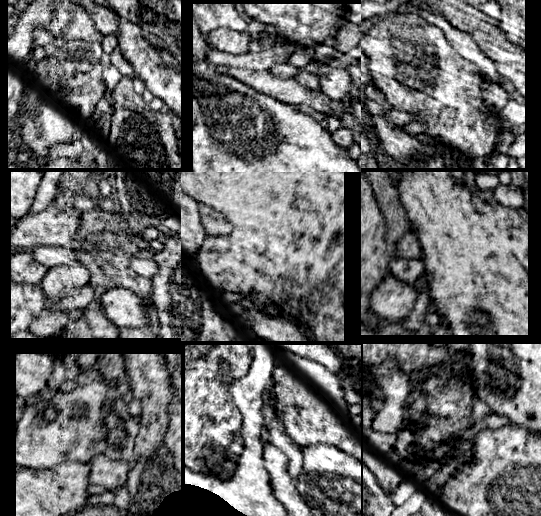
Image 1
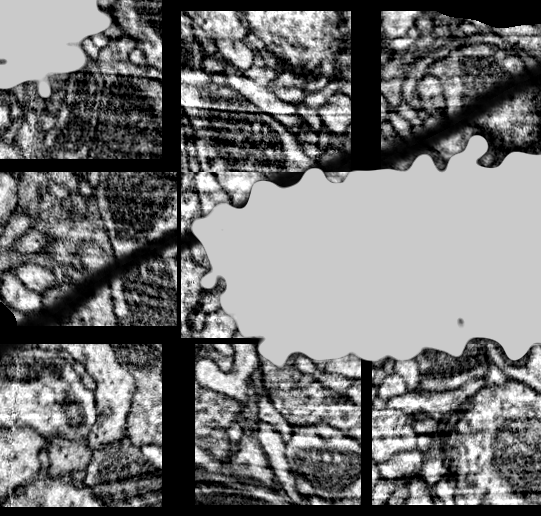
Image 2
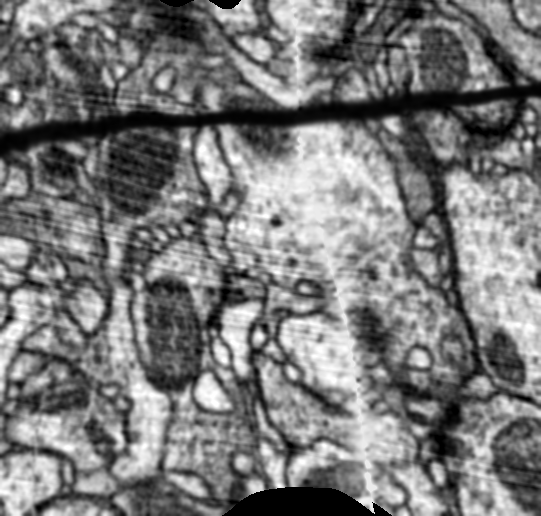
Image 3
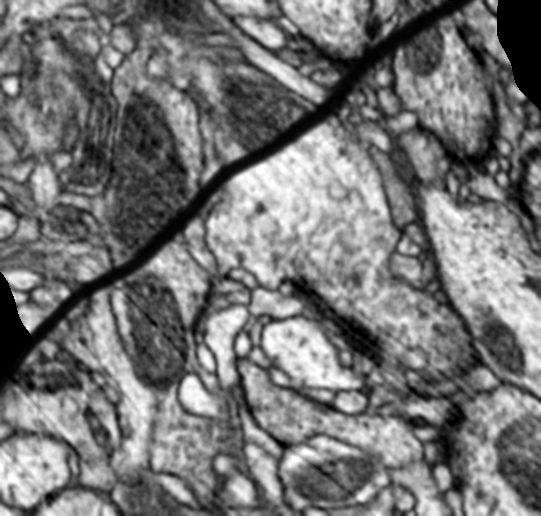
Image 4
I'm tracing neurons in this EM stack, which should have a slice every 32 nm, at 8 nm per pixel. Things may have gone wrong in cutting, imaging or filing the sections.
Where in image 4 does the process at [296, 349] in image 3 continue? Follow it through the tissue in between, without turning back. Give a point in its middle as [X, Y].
[298, 347]

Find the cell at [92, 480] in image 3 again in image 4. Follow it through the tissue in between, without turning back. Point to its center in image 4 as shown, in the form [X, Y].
[100, 476]

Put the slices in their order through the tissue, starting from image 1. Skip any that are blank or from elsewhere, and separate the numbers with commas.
1, 2, 4, 3

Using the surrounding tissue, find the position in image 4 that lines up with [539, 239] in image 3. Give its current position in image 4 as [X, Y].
[521, 253]

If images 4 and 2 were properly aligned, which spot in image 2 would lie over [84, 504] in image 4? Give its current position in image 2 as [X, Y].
[54, 495]

